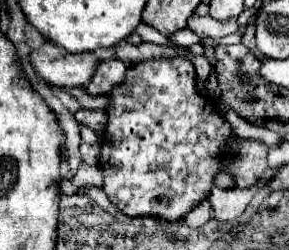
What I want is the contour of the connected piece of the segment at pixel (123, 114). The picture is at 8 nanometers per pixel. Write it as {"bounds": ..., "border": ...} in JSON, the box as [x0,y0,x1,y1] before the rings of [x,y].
{"bounds":[100,57,234,221],"border":[[[174,57],[174,59],[154,59],[154,61],[144,61],[144,63],[136,63],[132,65],[128,71],[126,71],[126,77],[120,85],[116,85],[108,95],[110,99],[110,105],[106,107],[106,115],[108,115],[108,125],[106,125],[106,131],[104,131],[104,139],[102,139],[102,153],[100,153],[100,169],[104,173],[104,191],[108,195],[108,199],[128,217],[146,217],[146,215],[152,215],[152,217],[158,217],[162,221],[178,221],[182,219],[188,211],[192,211],[208,193],[210,189],[214,187],[212,185],[212,179],[216,175],[216,171],[224,169],[224,161],[220,159],[220,155],[226,151],[228,147],[228,139],[234,137],[232,133],[232,127],[230,123],[216,111],[214,103],[210,97],[202,95],[196,87],[196,71],[194,71],[194,65],[190,61],[186,61],[184,57]]]}

